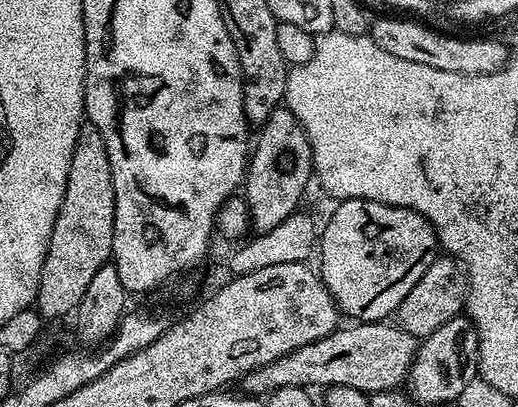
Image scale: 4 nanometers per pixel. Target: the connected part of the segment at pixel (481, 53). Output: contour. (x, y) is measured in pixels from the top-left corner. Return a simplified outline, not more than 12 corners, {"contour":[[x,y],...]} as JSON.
{"contour":[[409,16],[374,17],[391,56],[480,74],[497,63],[484,36],[452,38]]}

